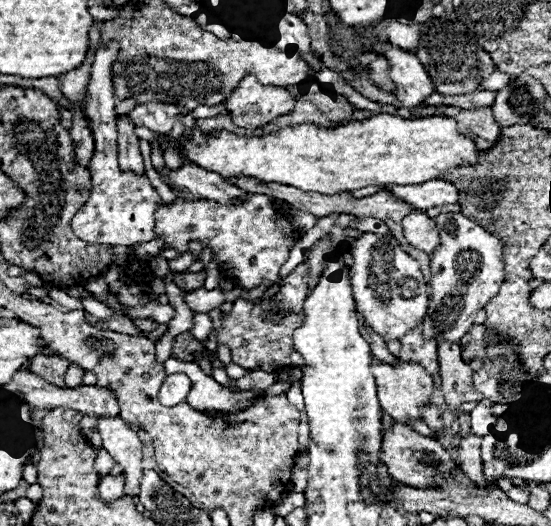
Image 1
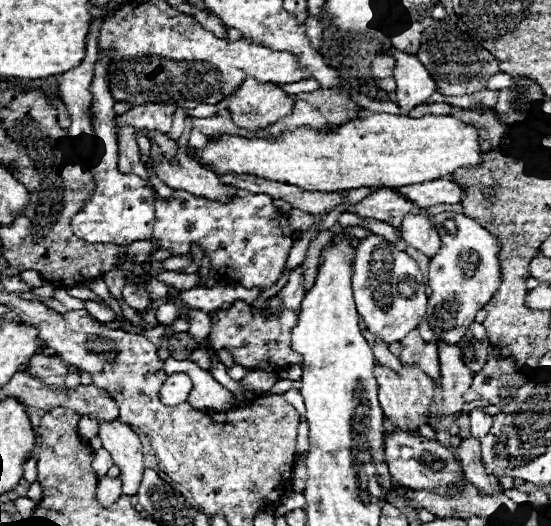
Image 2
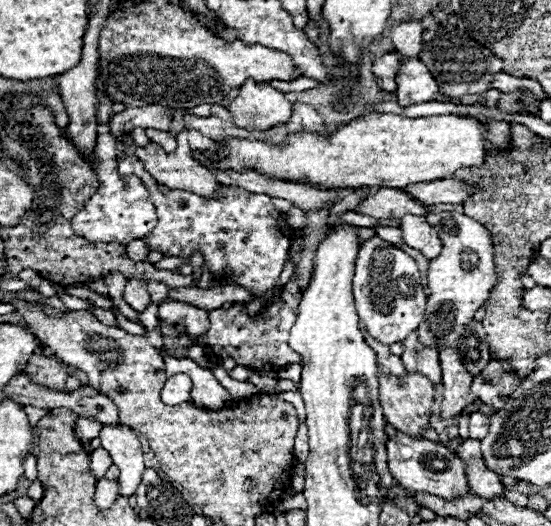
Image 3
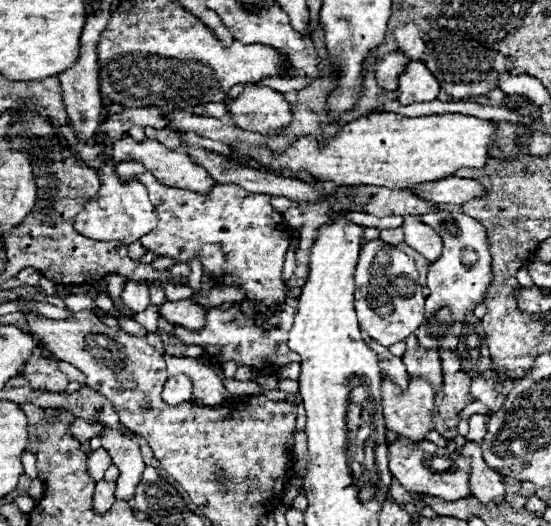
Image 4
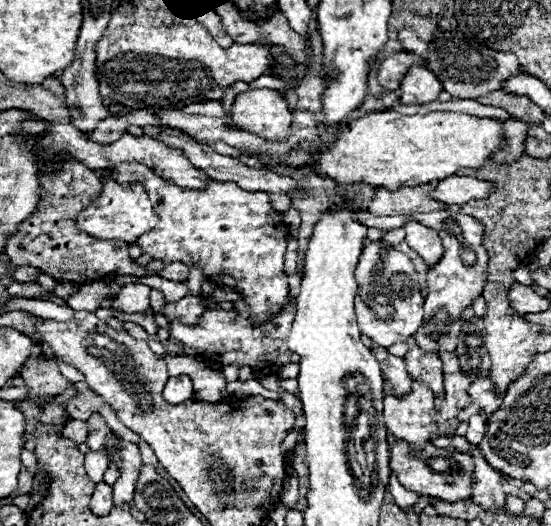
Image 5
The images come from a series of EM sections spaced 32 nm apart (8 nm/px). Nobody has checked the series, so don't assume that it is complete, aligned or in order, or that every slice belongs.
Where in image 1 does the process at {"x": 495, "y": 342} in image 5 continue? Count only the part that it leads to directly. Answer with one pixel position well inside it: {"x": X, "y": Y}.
{"x": 530, "y": 186}

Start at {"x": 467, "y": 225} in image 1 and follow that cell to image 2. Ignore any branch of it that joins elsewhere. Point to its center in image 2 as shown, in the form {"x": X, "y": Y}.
{"x": 462, "y": 280}

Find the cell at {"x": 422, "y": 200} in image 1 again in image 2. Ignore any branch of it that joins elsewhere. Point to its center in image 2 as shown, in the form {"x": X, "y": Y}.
{"x": 438, "y": 191}

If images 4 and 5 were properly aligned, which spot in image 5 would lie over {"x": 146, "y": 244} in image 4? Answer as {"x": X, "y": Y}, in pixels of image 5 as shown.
{"x": 146, "y": 244}

